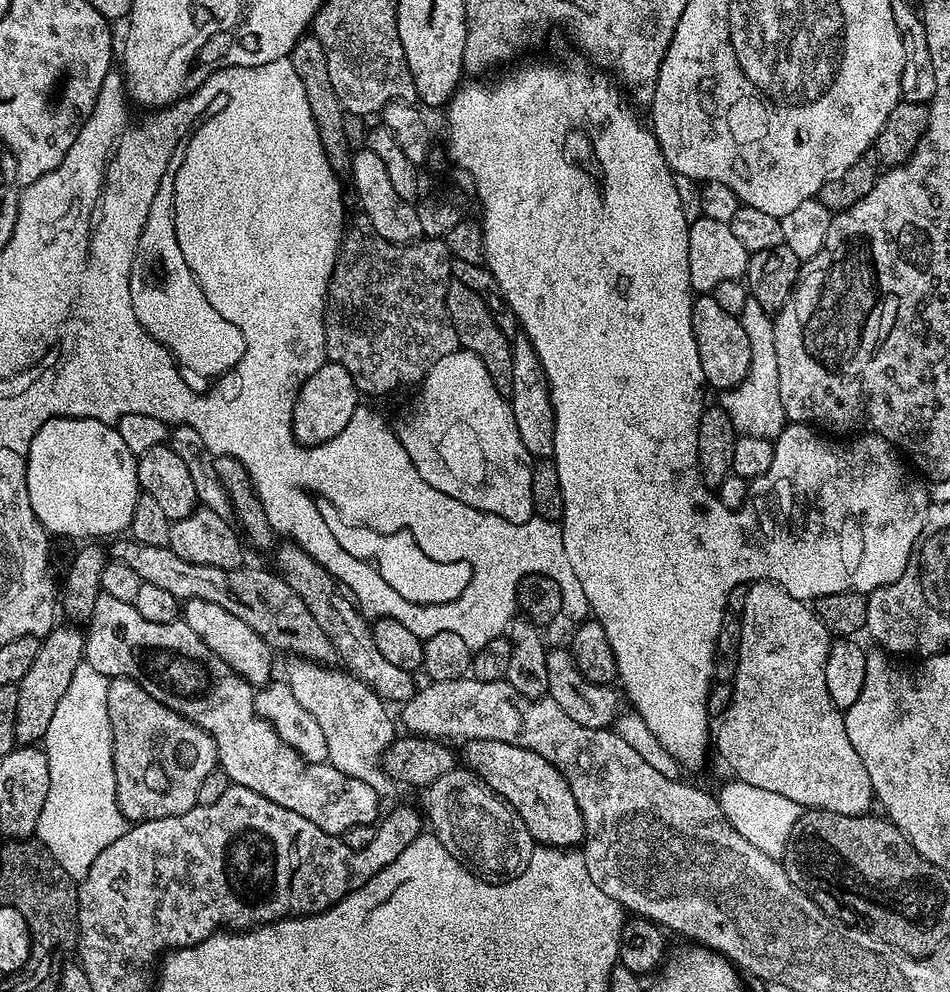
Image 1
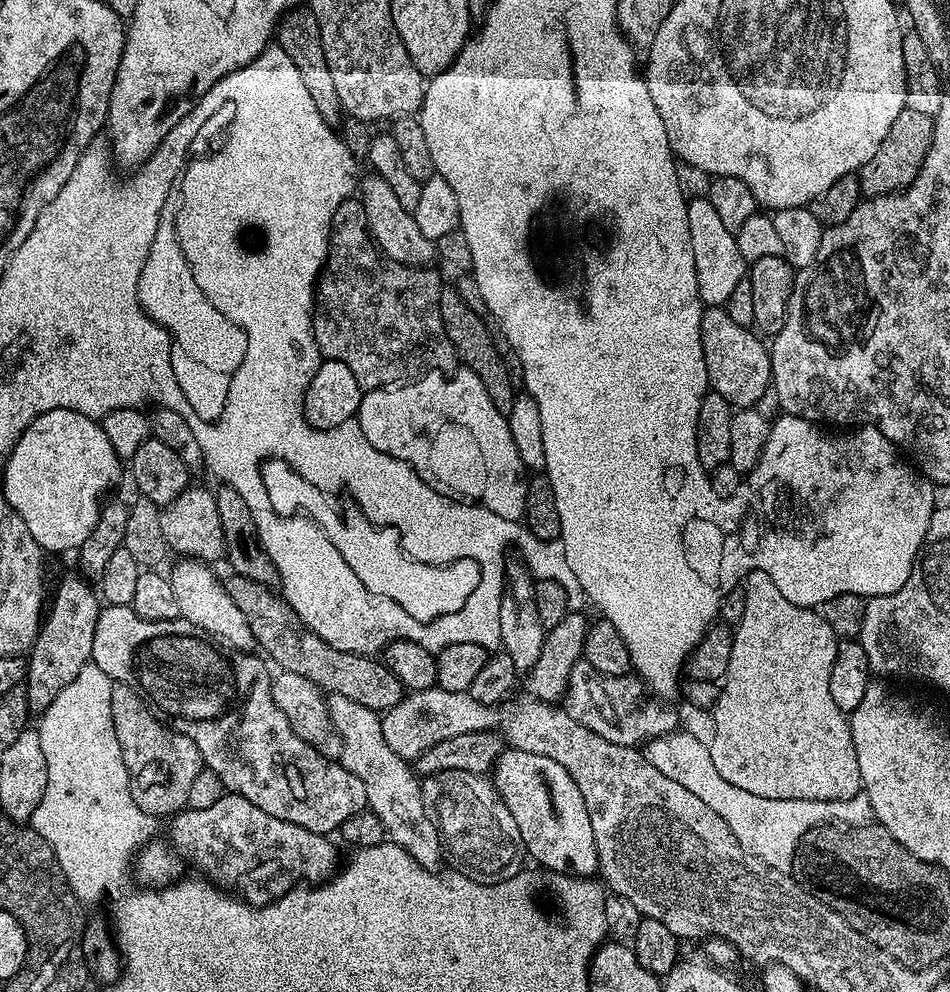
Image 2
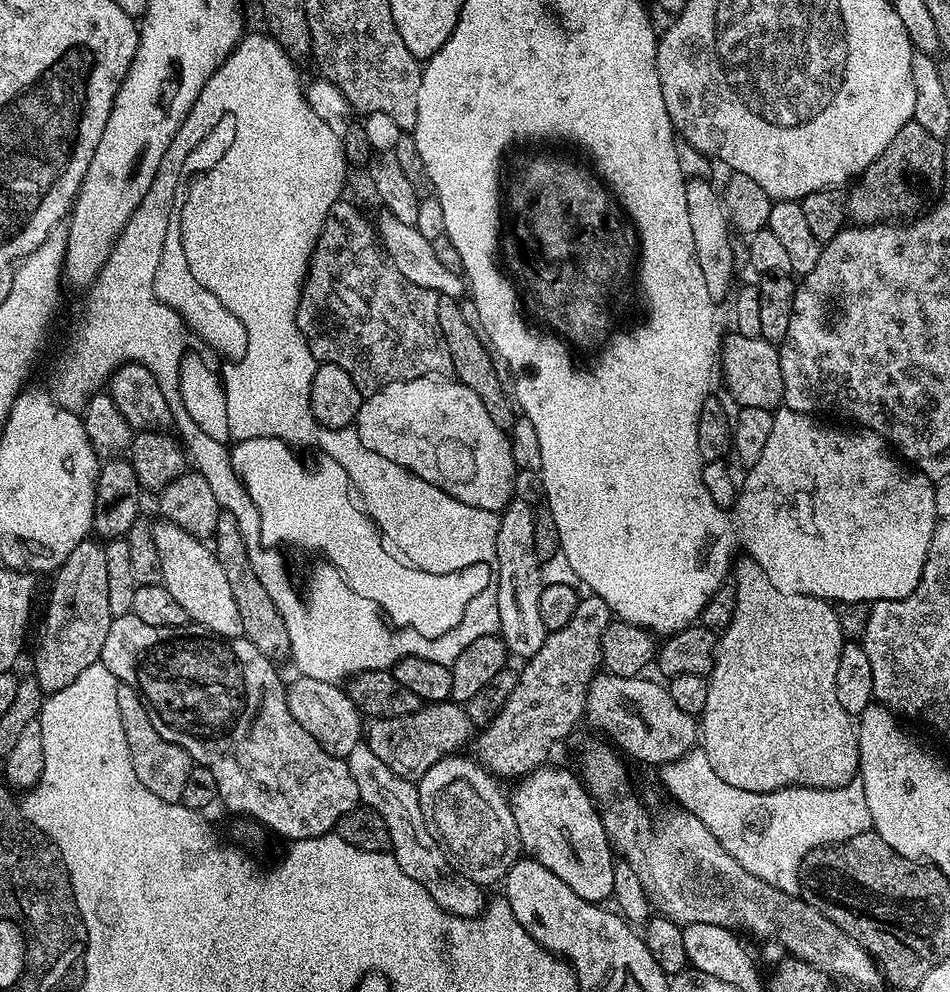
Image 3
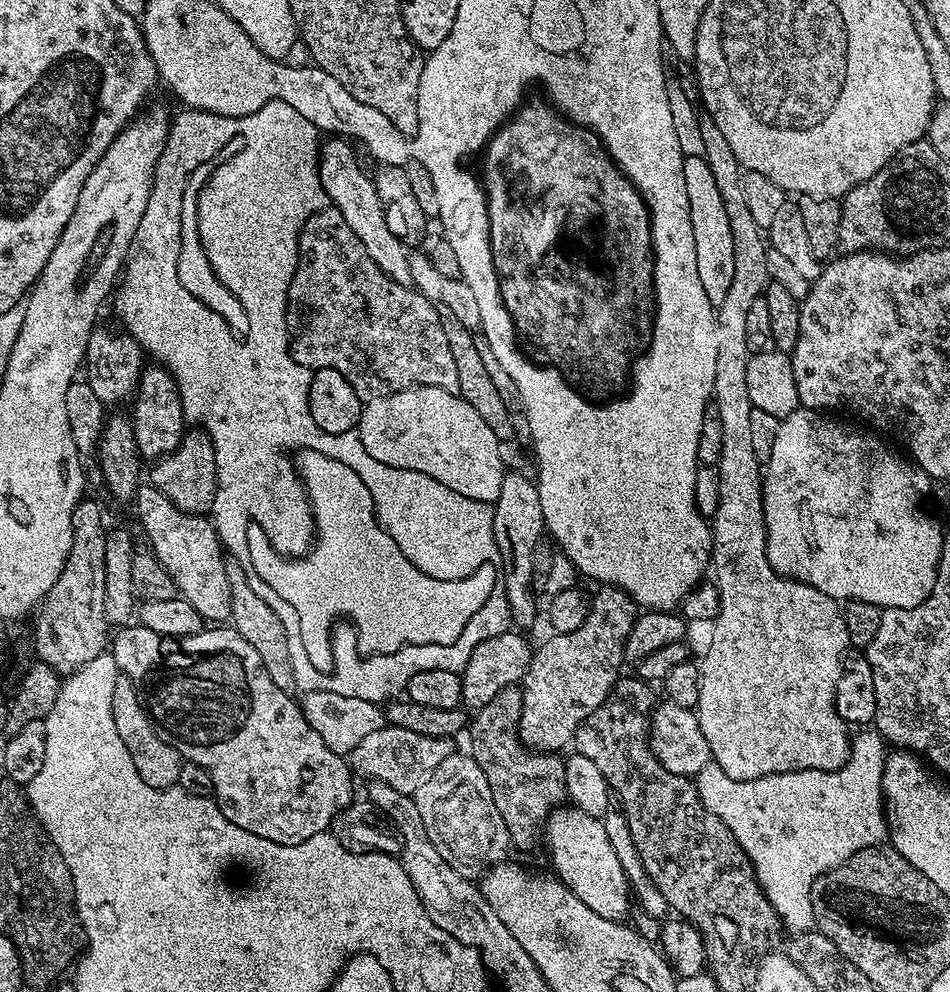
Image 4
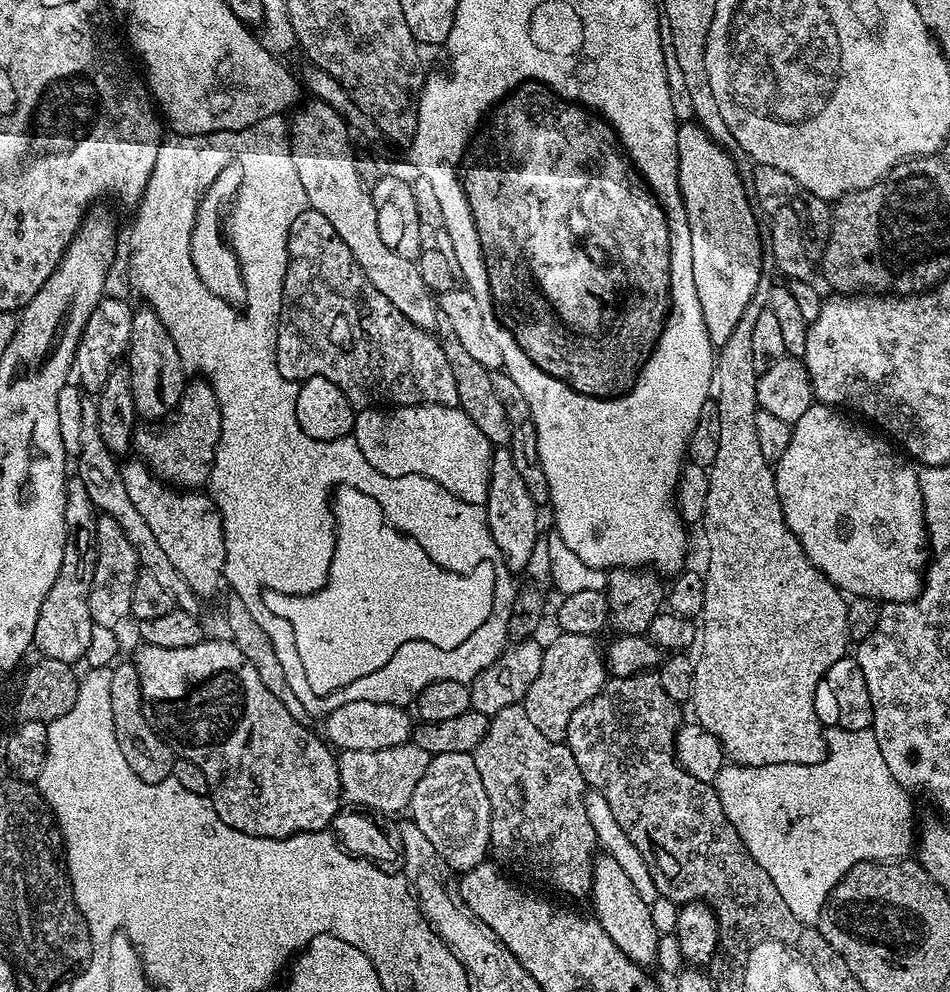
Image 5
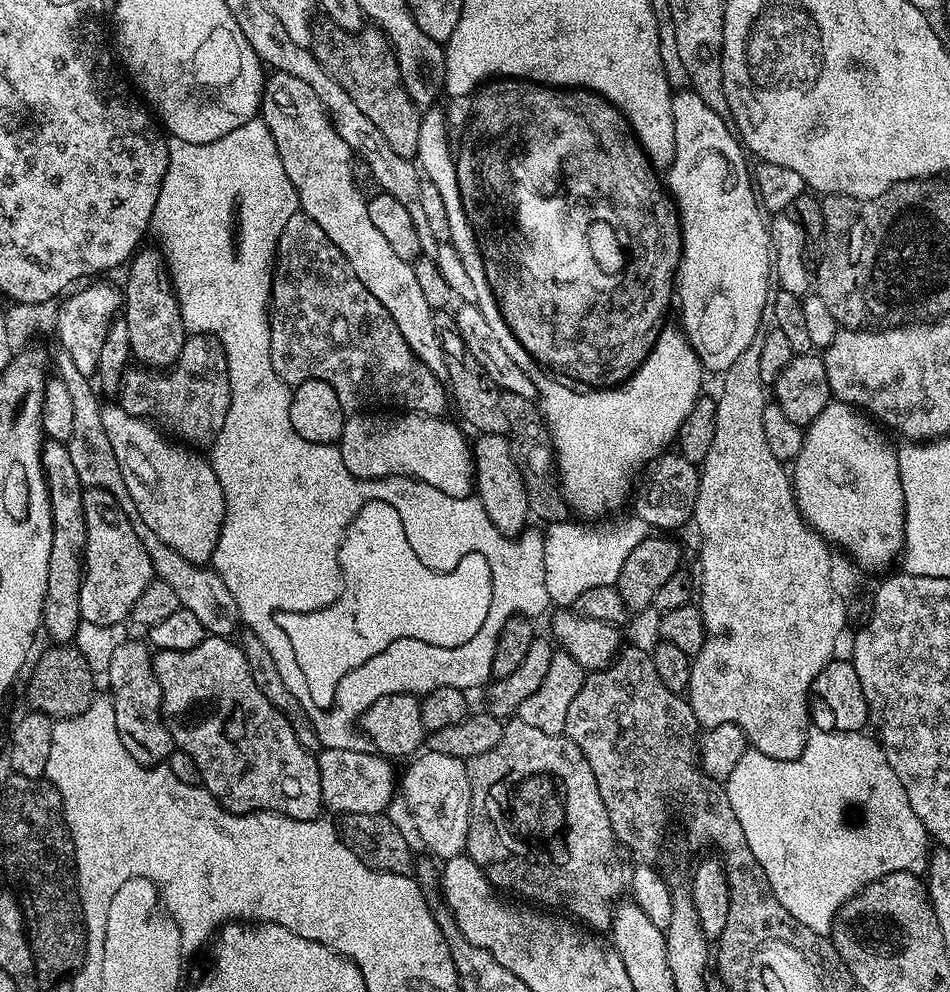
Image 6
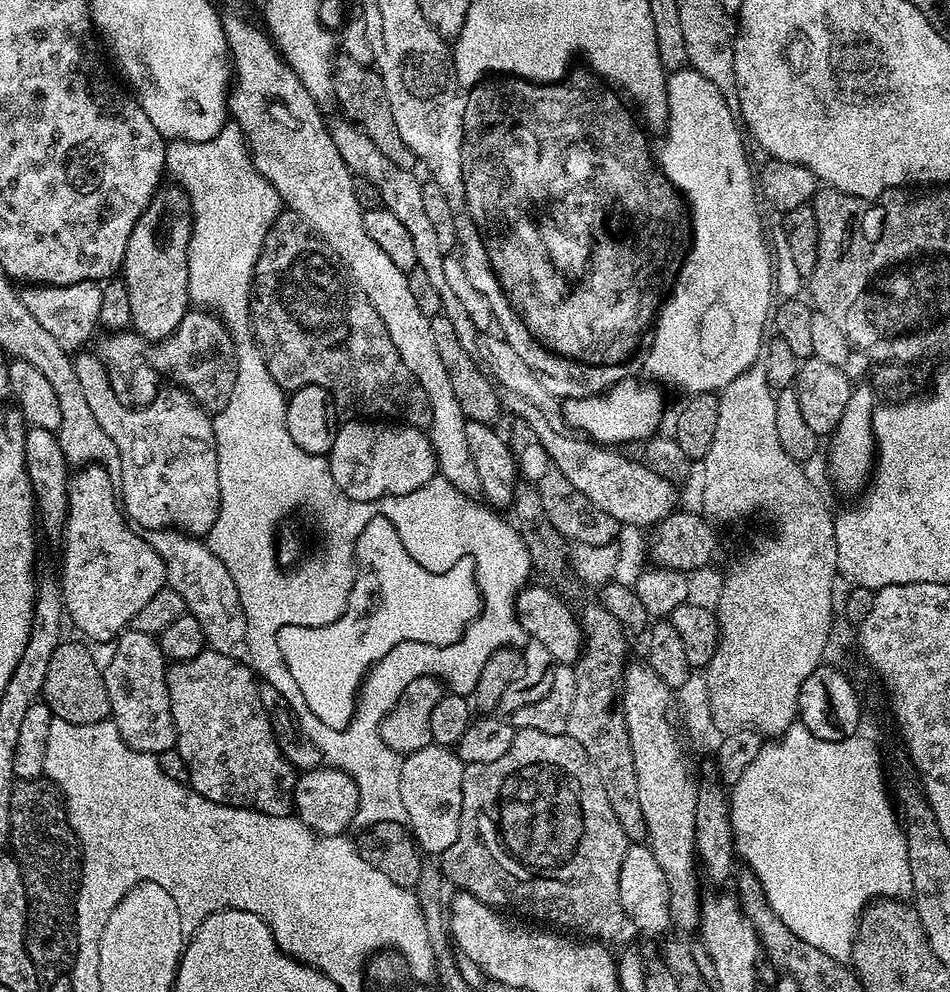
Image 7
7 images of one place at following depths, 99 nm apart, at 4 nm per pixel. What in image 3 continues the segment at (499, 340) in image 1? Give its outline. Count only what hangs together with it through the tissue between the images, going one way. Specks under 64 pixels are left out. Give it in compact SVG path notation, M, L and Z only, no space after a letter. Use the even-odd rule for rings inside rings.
M449 296L440 297L438 302L438 326L442 330L442 338L446 338L446 350L450 350L450 362L455 379L461 384L470 386L474 394L478 394L482 406L490 414L490 419L498 427L511 430L518 417L517 409L506 402L506 393L502 391L502 382L498 382L498 370L494 370L492 352L482 346L481 340L473 333L459 309L459 303Z

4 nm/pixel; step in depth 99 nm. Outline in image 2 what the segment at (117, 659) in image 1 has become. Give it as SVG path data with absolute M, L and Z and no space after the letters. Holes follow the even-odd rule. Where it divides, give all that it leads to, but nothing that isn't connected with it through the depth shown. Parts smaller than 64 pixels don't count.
M110 604L101 607L98 614L98 626L94 628L94 650L91 663L96 664L98 670L105 672L115 683L130 686L148 704L156 716L167 723L169 728L190 738L196 749L201 752L203 767L214 770L214 774L218 774L218 778L222 778L224 787L229 793L239 794L242 798L254 802L254 806L258 806L258 810L266 810L266 814L274 814L274 818L294 822L294 826L302 826L306 830L321 834L335 833L342 826L342 822L346 822L346 818L350 818L350 814L358 814L368 808L366 786L362 786L362 778L354 778L354 774L350 774L350 770L346 770L343 764L327 760L322 754L318 754L318 750L314 750L314 746L302 742L302 738L298 738L298 734L294 734L294 726L290 726L290 722L286 722L286 714L282 714L282 710L278 710L272 697L272 676L270 671L268 672L269 665L259 655L256 655L257 657L252 655L256 654L248 650L217 646L205 633L200 631L198 625L191 624L183 618L170 622L150 622L146 618L138 618L138 614L134 614L132 607L127 604Z

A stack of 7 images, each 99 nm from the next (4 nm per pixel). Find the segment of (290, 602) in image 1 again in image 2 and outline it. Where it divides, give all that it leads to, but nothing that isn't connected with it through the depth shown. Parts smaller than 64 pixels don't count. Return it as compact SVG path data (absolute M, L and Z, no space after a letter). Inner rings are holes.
M232 574L229 580L223 581L223 585L230 598L234 598L235 604L242 610L246 622L250 622L250 630L254 634L259 651L273 665L276 663L277 669L302 674L302 678L314 682L325 693L350 698L352 702L362 702L362 706L381 714L398 706L400 699L405 696L404 684L394 678L391 670L384 665L383 659L334 650L334 646L322 642L318 634L309 630L297 618L296 611L284 601L283 595L276 593L275 596L268 589L271 587L267 583L252 580L249 576Z

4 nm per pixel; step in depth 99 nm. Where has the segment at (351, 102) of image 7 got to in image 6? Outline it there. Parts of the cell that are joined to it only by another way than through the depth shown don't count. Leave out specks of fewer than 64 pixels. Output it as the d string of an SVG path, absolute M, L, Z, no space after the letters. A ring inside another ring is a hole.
M331 22L317 23L312 30L310 45L314 58L324 69L354 98L358 110L382 130L386 142L394 154L412 160L418 150L418 130L421 113L418 105L408 96L404 84L400 81L400 71L396 56L388 37L375 26L365 27L358 32L347 32Z

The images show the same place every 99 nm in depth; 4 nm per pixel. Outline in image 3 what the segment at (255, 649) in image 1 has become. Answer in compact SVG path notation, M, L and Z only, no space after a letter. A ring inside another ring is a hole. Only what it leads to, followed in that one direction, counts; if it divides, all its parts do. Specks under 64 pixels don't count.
M159 523L152 524L152 533L164 588L185 608L193 625L221 638L243 637L242 614L238 614L238 602L234 602L230 582L226 582L226 570L222 570L215 551L197 536L186 534L177 524Z

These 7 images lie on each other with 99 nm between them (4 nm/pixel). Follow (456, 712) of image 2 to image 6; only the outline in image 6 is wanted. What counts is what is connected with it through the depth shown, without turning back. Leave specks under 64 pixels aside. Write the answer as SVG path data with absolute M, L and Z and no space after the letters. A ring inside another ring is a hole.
M324 748L316 756L316 761L322 782L322 805L327 811L329 808L340 816L384 812L397 795L398 772L392 769L393 761L375 751Z

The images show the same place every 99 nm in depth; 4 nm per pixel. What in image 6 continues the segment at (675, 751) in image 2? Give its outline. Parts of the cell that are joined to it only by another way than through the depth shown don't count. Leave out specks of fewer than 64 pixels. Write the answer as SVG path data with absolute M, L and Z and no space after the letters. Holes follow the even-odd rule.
M812 730L808 733L808 741L802 750L802 754L793 760L779 760L770 758L766 754L755 750L749 750L742 754L738 766L734 766L733 773L724 784L726 794L730 798L730 806L738 817L738 823L742 825L742 831L746 833L746 842L750 845L750 851L758 862L762 862L762 870L766 870L766 878L776 895L775 903L786 906L790 914L798 922L816 931L822 936L828 936L832 931L832 923L836 921L836 915L844 907L854 894L858 894L870 882L882 878L886 874L895 872L923 873L928 867L930 855L930 837L928 831L922 826L918 814L910 807L910 798L906 798L906 790L902 790L902 782L898 782L898 774L894 774L890 762L886 762L886 754L882 750L880 741L875 735L858 732L822 732Z

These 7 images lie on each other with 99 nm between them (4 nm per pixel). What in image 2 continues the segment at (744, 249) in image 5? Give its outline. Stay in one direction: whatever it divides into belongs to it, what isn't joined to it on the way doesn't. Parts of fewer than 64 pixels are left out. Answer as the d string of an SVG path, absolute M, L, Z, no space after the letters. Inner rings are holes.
M707 198L688 200L690 222L690 246L694 246L694 270L698 274L700 300L709 308L724 308L730 294L734 294L738 282L746 278L746 265L738 254L736 233L726 230L714 206Z

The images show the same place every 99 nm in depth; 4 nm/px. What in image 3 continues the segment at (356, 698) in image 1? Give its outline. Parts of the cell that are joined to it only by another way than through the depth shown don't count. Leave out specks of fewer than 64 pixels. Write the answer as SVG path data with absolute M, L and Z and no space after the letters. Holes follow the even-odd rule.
M361 742L346 757L348 769L354 778L354 786L358 786L360 804L372 808L382 814L382 822L386 822L386 830L390 830L392 839L391 851L394 853L398 866L414 878L434 898L434 902L442 911L452 916L475 918L485 911L485 889L474 883L470 878L459 876L448 860L448 855L440 847L439 840L432 835L432 829L424 821L420 805L420 789L415 783L390 770L382 758L375 757L367 743Z

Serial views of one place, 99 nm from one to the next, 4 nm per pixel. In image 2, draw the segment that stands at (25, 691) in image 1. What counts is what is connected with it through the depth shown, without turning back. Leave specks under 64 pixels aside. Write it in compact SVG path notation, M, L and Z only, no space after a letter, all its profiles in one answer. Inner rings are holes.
M83 575L68 576L56 588L56 597L51 597L50 607L43 617L40 632L26 656L26 679L23 683L28 699L28 710L42 714L62 694L62 690L82 666L90 663L94 650L94 628L98 626L98 614L102 607L97 589L92 588Z

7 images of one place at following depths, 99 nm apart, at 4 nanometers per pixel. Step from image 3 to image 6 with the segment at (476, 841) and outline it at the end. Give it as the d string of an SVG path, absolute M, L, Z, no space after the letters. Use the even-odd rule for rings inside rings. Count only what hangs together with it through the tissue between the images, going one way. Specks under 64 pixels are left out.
M424 750L409 764L412 765L402 772L402 799L408 805L410 814L414 814L420 844L428 847L433 857L441 856L440 860L444 862L461 855L468 847L472 813L467 763L450 758L450 754L434 754Z

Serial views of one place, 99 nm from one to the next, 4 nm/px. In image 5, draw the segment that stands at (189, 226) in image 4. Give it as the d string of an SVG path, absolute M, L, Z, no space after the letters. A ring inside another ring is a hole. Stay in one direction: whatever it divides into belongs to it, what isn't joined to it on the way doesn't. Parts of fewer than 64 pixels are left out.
M231 167L227 168L220 178L216 180L216 184L212 186L212 190L208 192L206 200L202 202L200 213L196 214L192 220L192 226L188 233L188 260L194 264L194 270L198 270L199 278L208 288L214 290L214 294L218 296L221 302L227 304L235 304L237 309L243 310L246 306L244 302L244 292L238 280L238 270L236 270L236 262L232 258L232 254L224 248L220 236L218 236L218 222L222 212L230 206L228 196L236 196L238 192L238 182L242 177L233 171Z

